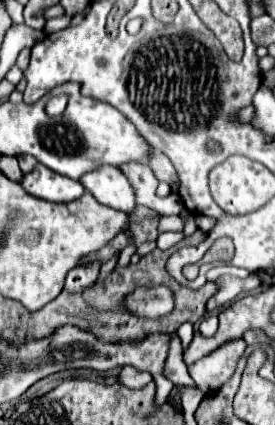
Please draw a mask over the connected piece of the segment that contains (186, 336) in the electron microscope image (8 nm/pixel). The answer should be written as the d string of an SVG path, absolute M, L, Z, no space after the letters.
M186 322L186 324L182 324L182 326L176 330L176 334L180 336L180 342L182 342L182 350L186 350L186 348L188 348L188 344L192 342L192 336L194 336L194 328L192 328L192 324L190 324L190 322Z

